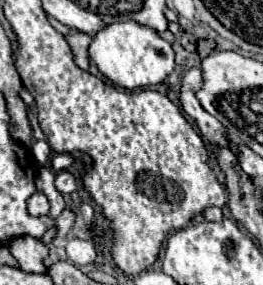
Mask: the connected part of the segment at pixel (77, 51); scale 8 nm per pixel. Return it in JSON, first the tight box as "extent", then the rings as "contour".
{"extent":[65,33,91,69],"contour":[[[73,33],[73,35],[65,35],[67,43],[71,45],[71,51],[73,51],[73,59],[75,59],[75,65],[81,67],[81,69],[87,69],[89,67],[89,57],[87,57],[87,47],[89,47],[89,41],[91,41],[91,35],[87,33]]]}

